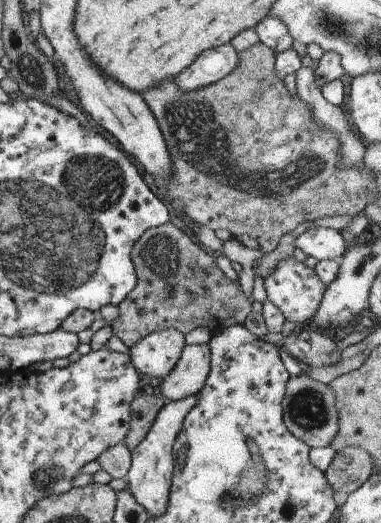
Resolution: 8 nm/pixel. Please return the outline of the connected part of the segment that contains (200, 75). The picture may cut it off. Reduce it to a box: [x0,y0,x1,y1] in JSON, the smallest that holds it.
[175,43,239,92]

